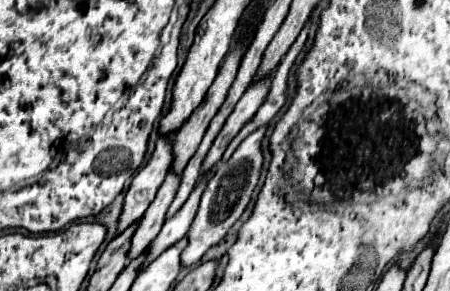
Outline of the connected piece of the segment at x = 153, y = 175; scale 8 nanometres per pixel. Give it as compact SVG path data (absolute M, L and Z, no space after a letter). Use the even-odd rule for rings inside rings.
M174 134L160 136L152 158L132 180L132 184L126 192L126 200L124 200L124 208L122 208L122 216L120 216L120 224L118 224L118 234L124 232L132 222L142 218L142 214L146 212L146 206L150 206L150 202L154 200L154 194L156 194L158 186L162 184L162 178L170 170L172 142L174 142Z

